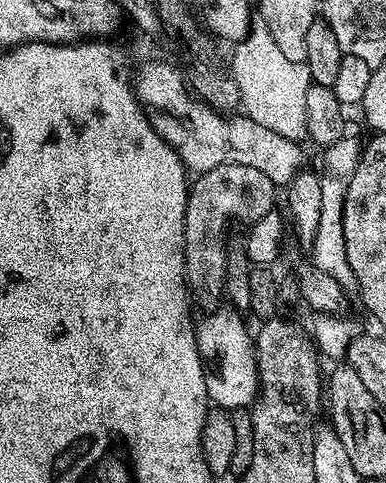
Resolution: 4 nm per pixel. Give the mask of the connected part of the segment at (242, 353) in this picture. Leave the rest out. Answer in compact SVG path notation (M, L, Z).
M222 308L215 309L207 318L198 318L196 322L196 333L198 336L198 354L202 358L202 365L206 371L206 393L209 401L213 403L215 407L221 408L227 412L233 412L235 410L241 410L249 407L253 403L254 399L258 396L258 355L254 352L254 340L251 331L246 331L246 326L238 318L233 318L230 314L225 314Z

